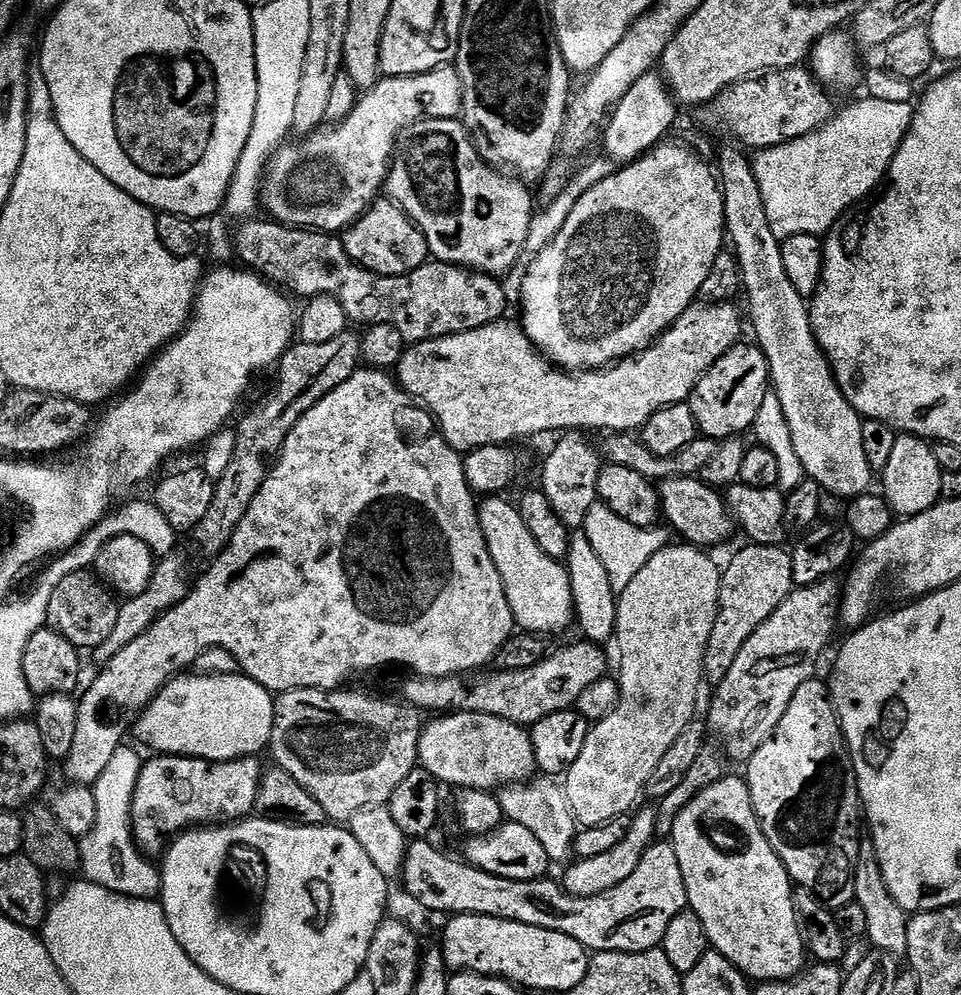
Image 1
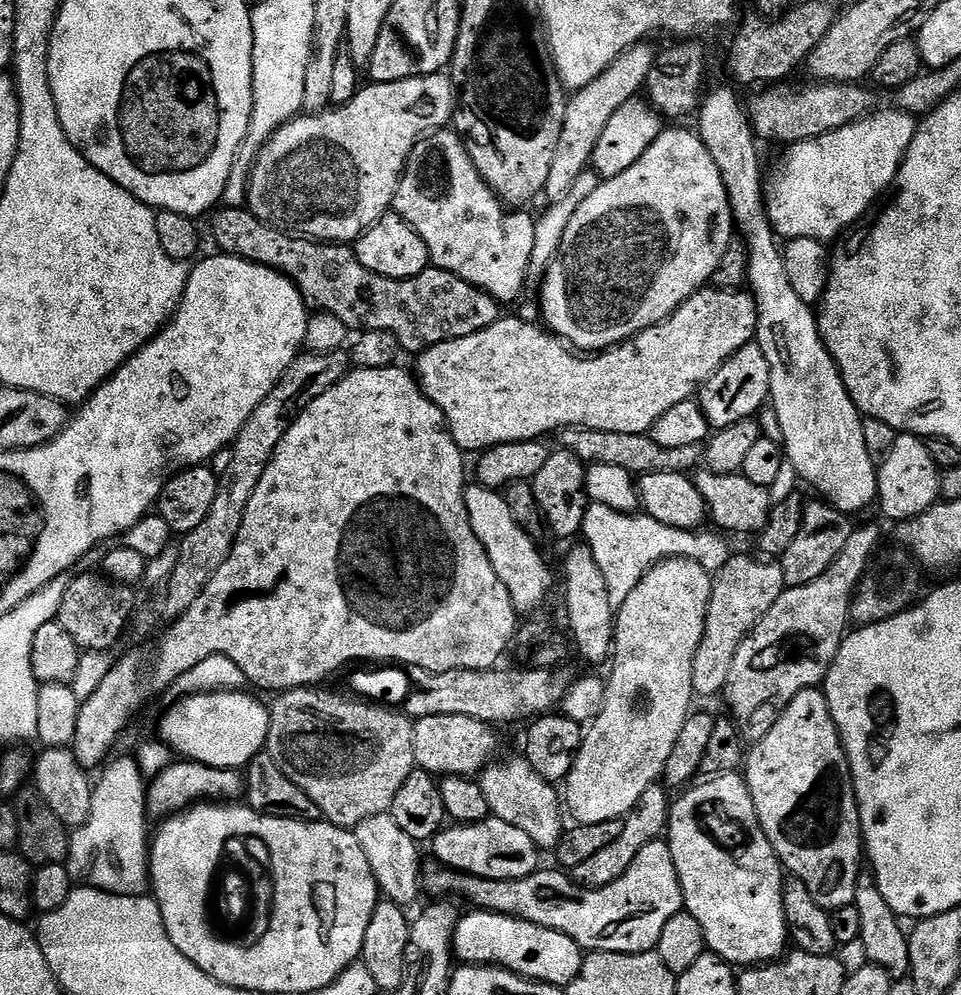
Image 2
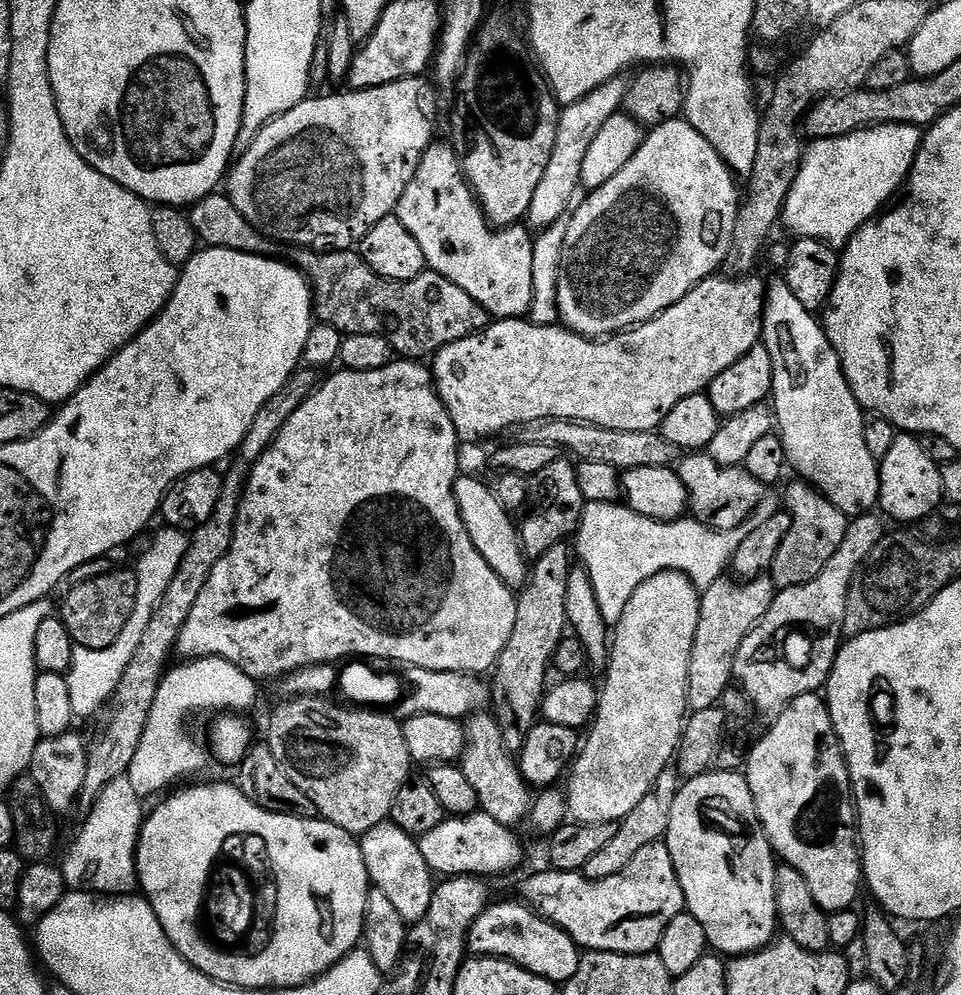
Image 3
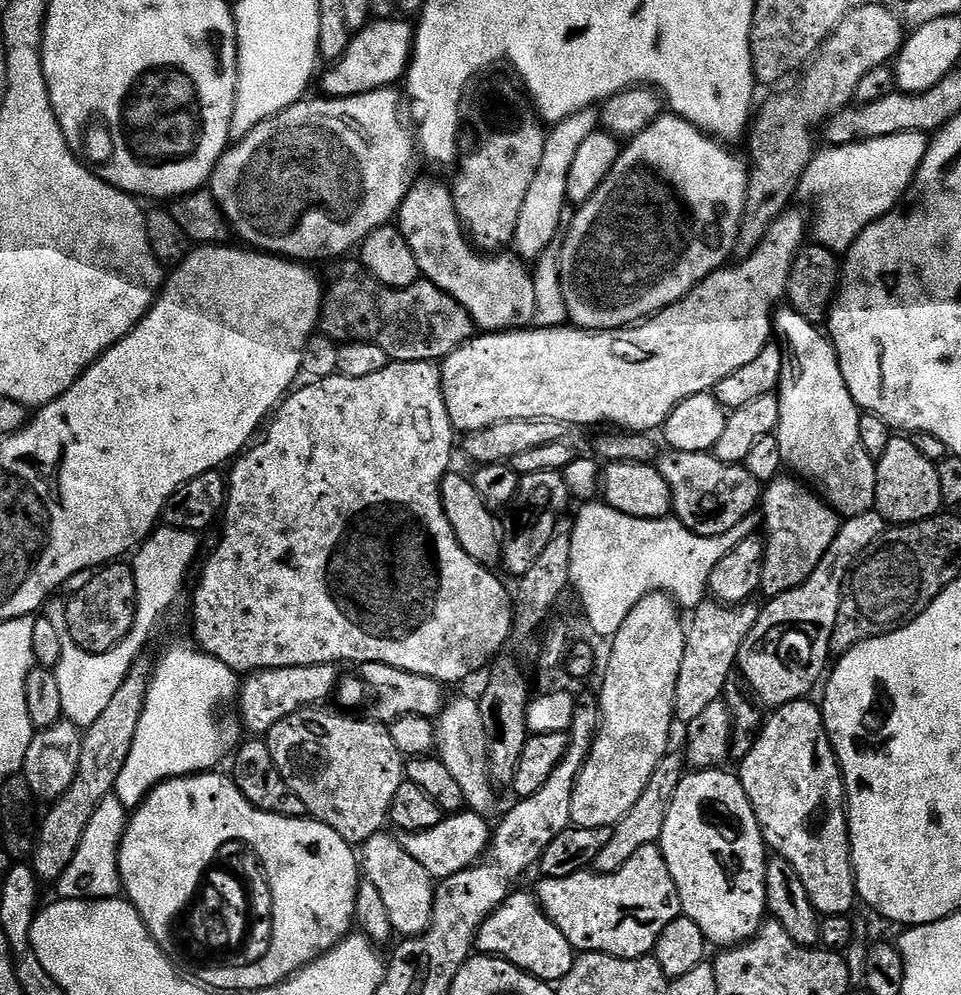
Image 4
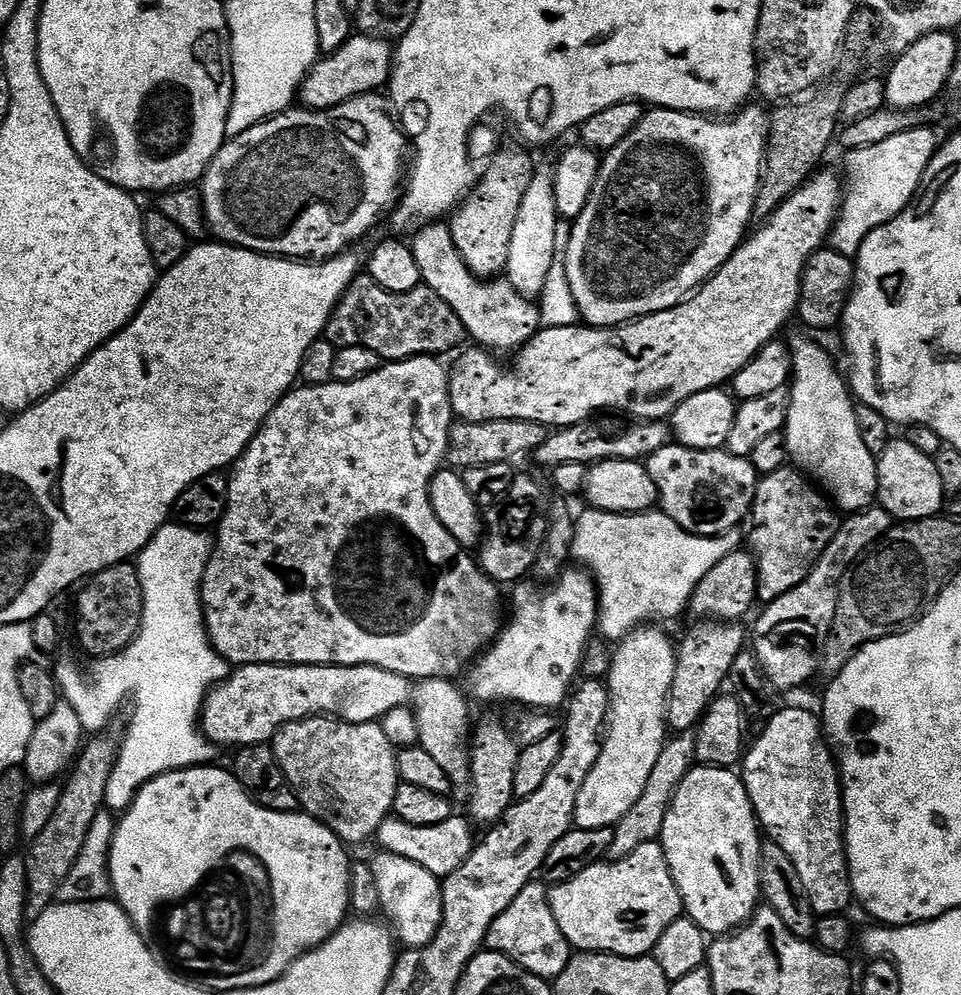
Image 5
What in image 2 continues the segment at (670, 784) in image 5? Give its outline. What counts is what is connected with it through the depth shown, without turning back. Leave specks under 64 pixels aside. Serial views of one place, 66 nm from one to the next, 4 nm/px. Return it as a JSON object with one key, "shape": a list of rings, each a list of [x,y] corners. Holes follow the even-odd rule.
{"shape":[[[659,783],[650,785],[646,794],[642,794],[642,798],[638,798],[636,807],[623,817],[622,834],[618,834],[618,838],[614,838],[614,842],[610,842],[610,846],[606,846],[606,850],[594,854],[594,858],[582,862],[582,866],[571,869],[570,875],[573,881],[585,889],[601,888],[610,886],[610,882],[618,882],[618,878],[622,878],[622,874],[626,874],[626,870],[630,870],[630,862],[634,862],[634,858],[638,858],[638,850],[642,850],[642,846],[646,846],[651,840],[659,840],[665,835],[670,811],[670,799],[668,800],[667,795],[669,796],[669,793]]]}

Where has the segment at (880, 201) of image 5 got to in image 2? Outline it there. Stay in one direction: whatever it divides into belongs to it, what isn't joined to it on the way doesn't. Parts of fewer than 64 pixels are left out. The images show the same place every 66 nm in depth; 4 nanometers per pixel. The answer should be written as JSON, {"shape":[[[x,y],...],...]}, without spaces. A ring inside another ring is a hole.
{"shape":[[[873,111],[850,126],[842,126],[842,130],[830,130],[830,134],[787,145],[785,152],[788,153],[785,154],[784,161],[777,166],[776,177],[773,180],[771,177],[766,184],[768,221],[781,241],[787,242],[794,238],[835,241],[891,188],[900,164],[904,161],[904,155],[908,153],[910,142],[914,142],[918,120],[908,112],[880,111]]]}

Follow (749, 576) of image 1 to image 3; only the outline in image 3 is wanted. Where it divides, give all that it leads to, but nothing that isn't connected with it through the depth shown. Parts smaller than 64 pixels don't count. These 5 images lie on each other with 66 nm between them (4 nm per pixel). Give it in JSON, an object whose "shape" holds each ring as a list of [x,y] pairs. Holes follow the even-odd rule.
{"shape":[[[762,575],[757,580],[743,582],[721,578],[700,592],[698,630],[694,630],[685,684],[687,707],[692,712],[717,707],[723,701],[725,692],[729,691],[734,680],[732,671],[738,650],[750,634],[750,630],[754,630],[754,626],[764,617],[766,610],[770,610],[777,591],[771,579]]]}

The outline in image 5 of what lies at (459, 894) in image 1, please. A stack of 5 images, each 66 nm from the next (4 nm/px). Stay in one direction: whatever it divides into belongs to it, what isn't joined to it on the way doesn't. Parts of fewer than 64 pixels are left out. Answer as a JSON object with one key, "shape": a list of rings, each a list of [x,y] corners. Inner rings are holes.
{"shape":[[[654,840],[646,842],[646,846],[638,846],[638,850],[626,858],[592,864],[573,880],[551,885],[548,888],[548,901],[550,910],[554,910],[558,930],[562,930],[573,949],[580,952],[610,952],[613,956],[649,955],[655,949],[658,938],[662,938],[662,930],[666,930],[670,922],[681,919],[684,912],[680,891],[666,862],[664,845]]]}

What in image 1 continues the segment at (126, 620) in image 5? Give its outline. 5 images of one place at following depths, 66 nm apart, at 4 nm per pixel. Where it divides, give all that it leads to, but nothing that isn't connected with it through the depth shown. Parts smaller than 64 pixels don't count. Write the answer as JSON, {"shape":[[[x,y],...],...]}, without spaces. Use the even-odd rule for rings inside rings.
{"shape":[[[91,571],[70,574],[62,578],[58,590],[54,590],[54,598],[50,598],[47,627],[62,634],[62,638],[69,640],[75,648],[87,650],[105,647],[110,634],[114,634],[120,605],[121,601],[112,589],[101,581],[99,575]]]}

